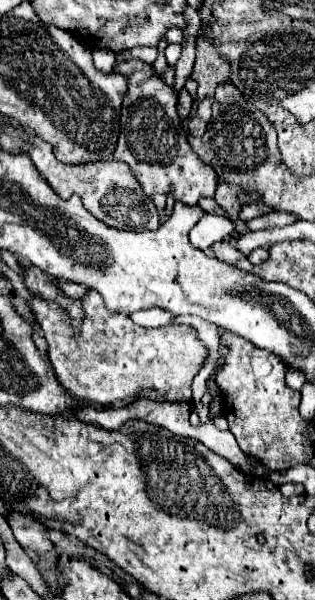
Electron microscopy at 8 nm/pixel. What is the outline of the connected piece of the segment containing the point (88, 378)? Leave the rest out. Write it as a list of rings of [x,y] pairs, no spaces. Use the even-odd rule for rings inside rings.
[[[95,290],[85,294],[83,310],[83,328],[75,332],[55,302],[33,298],[35,318],[49,344],[49,362],[55,368],[57,382],[69,394],[87,402],[109,404],[125,398],[135,400],[141,388],[155,388],[171,402],[191,400],[191,382],[207,358],[207,348],[191,326],[141,328],[127,314],[109,314]]]

